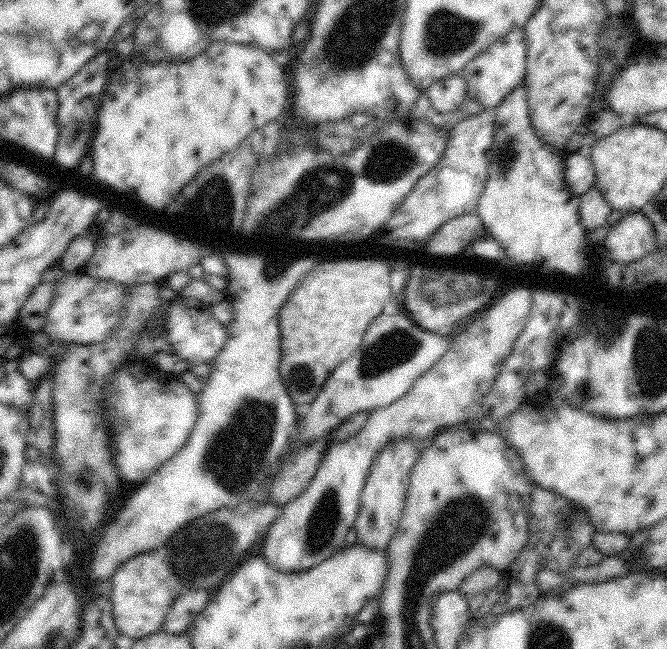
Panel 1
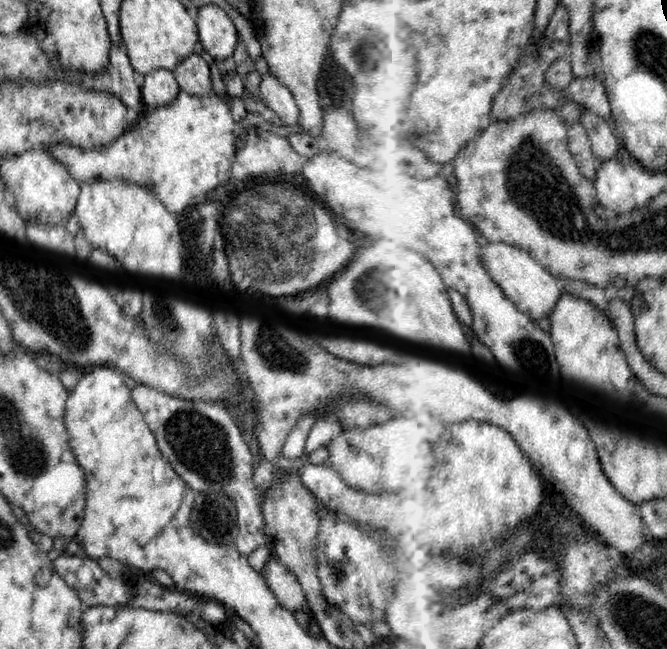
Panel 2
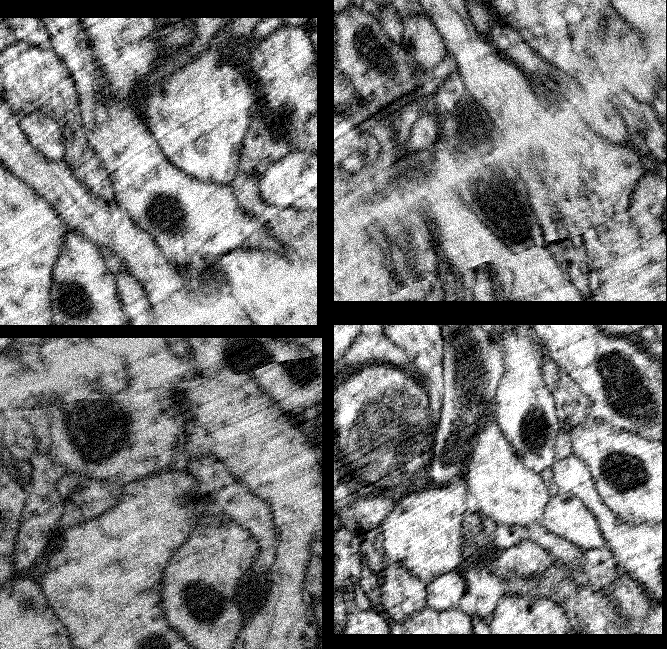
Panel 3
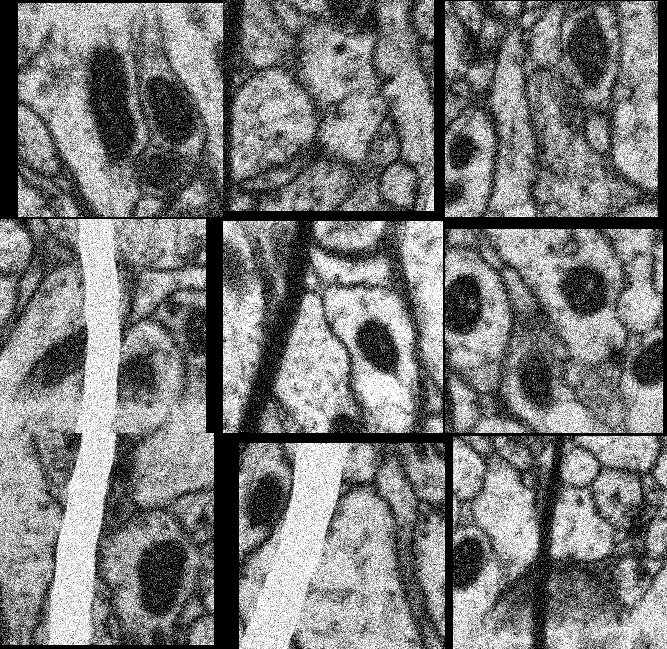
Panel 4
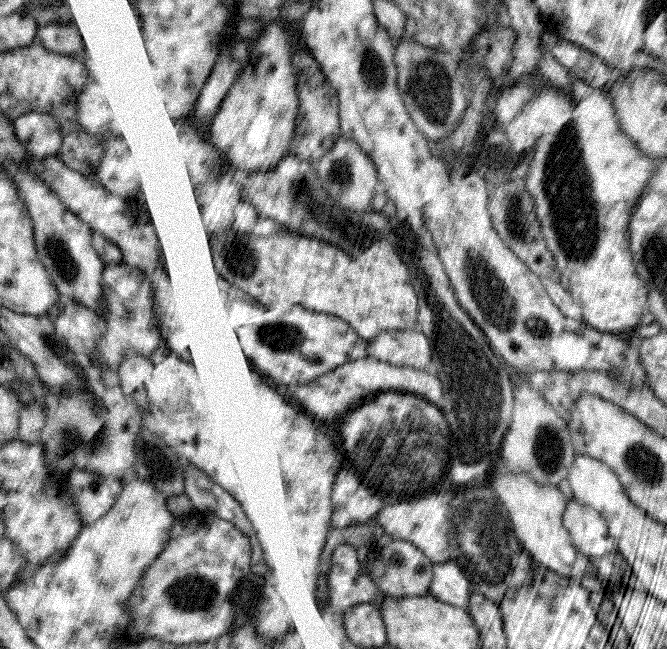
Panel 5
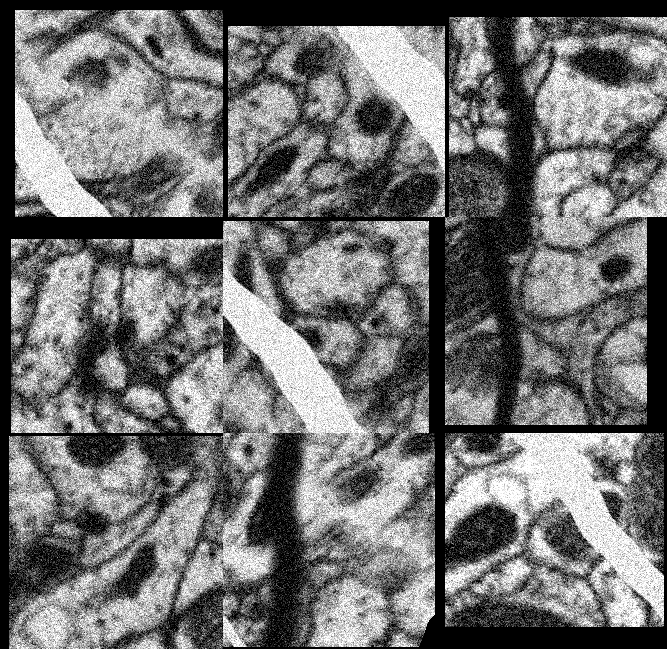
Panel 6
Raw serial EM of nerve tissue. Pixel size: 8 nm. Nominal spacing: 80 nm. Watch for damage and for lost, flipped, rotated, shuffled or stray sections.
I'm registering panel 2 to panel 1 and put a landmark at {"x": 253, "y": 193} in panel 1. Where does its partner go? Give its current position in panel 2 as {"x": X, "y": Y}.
{"x": 168, "y": 390}

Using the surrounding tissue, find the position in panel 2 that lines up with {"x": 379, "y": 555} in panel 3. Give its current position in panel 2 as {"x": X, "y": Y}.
{"x": 233, "y": 117}

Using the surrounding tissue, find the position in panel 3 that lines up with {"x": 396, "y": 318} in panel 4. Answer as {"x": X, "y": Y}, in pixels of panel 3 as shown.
{"x": 282, "y": 382}

